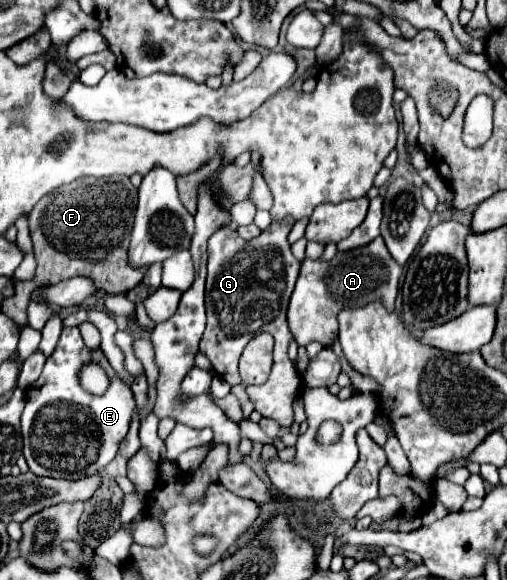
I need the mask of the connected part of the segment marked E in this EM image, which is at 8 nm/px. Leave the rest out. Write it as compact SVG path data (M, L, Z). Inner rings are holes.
M62 328L52 356L48 356L40 378L24 390L26 408L22 412L24 458L38 476L78 480L102 470L118 454L120 442L130 430L136 398L130 384L120 380L100 348L88 350L78 328ZM90 360L102 364L110 376L110 388L102 396L86 392L78 384L78 368Z

